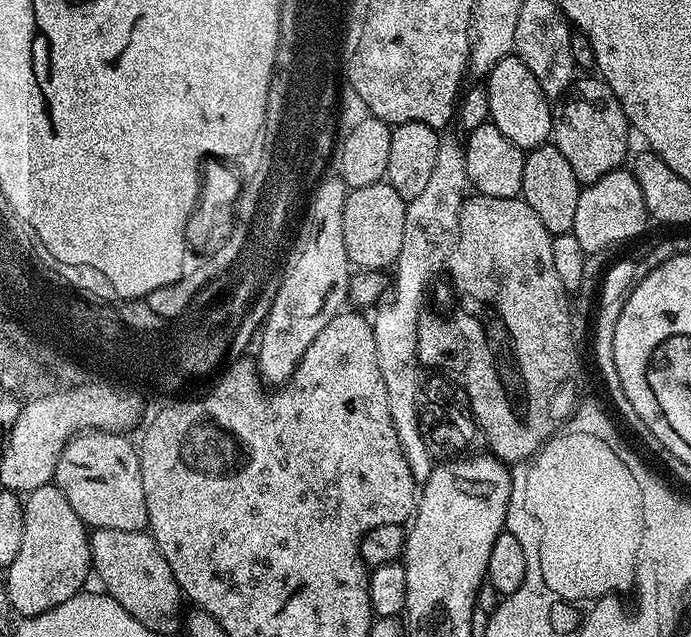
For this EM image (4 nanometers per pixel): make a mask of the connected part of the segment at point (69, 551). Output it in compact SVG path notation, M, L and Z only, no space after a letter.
M55 483L27 493L23 505L22 546L6 570L6 583L9 609L17 617L31 618L80 595L90 578L92 558L89 529Z

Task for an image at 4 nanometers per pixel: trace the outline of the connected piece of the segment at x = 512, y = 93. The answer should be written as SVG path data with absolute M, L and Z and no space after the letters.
M517 55L507 56L492 67L492 71L486 77L486 87L490 98L490 123L502 130L502 134L506 134L506 138L510 138L514 146L531 150L540 144L549 143L552 134L553 105L539 88L534 74Z

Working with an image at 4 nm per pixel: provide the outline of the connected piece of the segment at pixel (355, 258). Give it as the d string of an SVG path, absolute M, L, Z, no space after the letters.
M387 182L353 188L344 200L344 214L347 232L347 253L351 263L358 269L365 268L372 274L380 274L383 268L391 269L402 250L402 238L406 234L406 210L408 205Z

